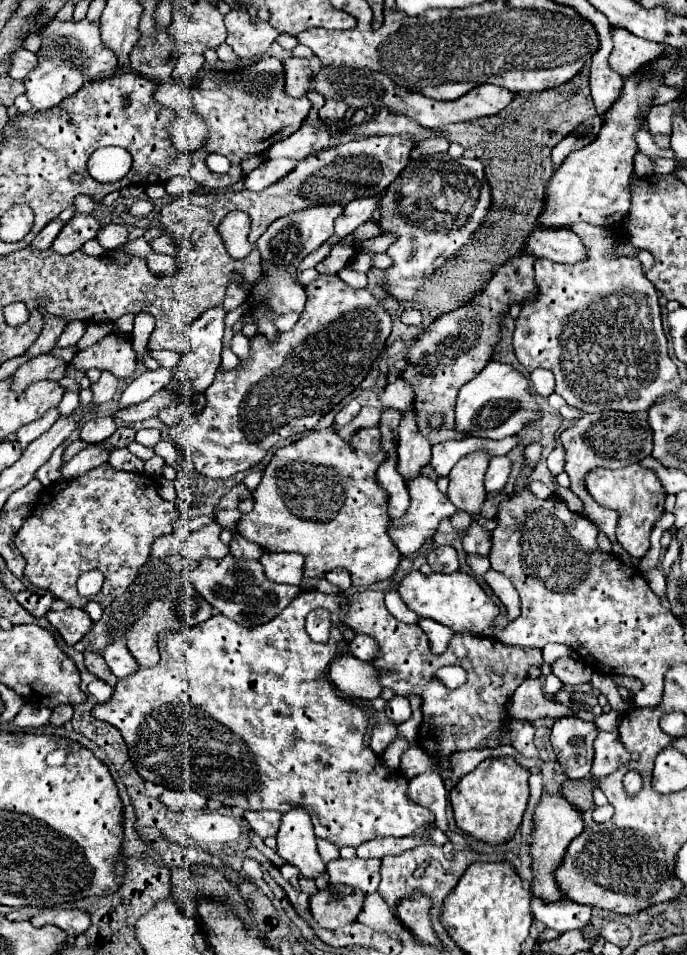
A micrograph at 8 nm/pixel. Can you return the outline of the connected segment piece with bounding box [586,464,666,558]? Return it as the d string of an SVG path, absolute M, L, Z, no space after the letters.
M630 464L620 470L596 468L586 474L586 490L600 506L618 512L618 528L616 528L618 542L632 558L642 558L650 548L652 526L664 514L666 492L658 476L640 464Z

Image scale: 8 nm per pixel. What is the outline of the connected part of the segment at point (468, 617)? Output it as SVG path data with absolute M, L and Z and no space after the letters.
M418 570L406 574L398 588L402 600L422 618L432 618L450 630L464 634L480 634L480 636L492 636L494 634L494 620L498 616L498 606L486 596L486 592L478 586L478 582L464 574L464 572L452 572L452 574L422 574Z

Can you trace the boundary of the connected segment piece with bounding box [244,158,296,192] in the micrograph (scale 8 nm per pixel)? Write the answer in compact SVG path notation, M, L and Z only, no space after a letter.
M268 158L246 176L244 188L254 190L254 192L264 190L264 188L272 186L276 180L282 180L294 168L296 168L296 160L270 160Z

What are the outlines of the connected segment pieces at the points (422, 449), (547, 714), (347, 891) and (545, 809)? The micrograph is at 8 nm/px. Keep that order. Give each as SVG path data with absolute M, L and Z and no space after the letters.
M404 412L400 426L398 426L398 472L404 482L414 480L420 476L422 468L430 462L432 452L428 440L418 432L414 412Z
M528 678L520 688L516 688L512 700L508 702L508 712L512 718L540 720L540 718L562 718L572 716L572 708L554 700L546 700L542 694L540 678Z
M328 884L310 896L310 910L314 920L324 928L340 928L352 924L362 910L364 894L346 884Z
M544 792L542 798L538 800L534 816L532 816L532 840L530 840L532 892L538 898L544 898L544 900L560 900L562 898L562 892L558 890L552 872L558 868L560 860L564 858L568 844L582 832L584 832L582 812L574 804L570 804L560 792L556 792L556 794Z

